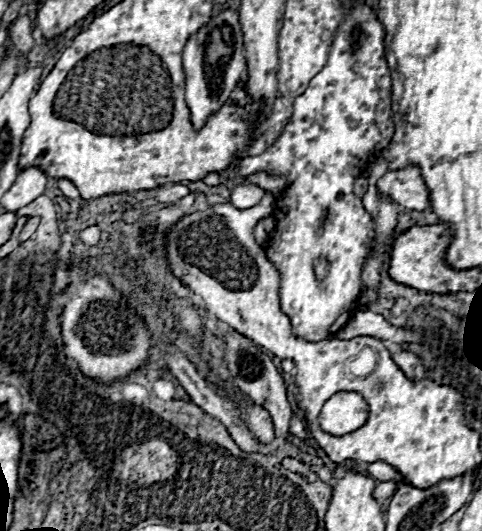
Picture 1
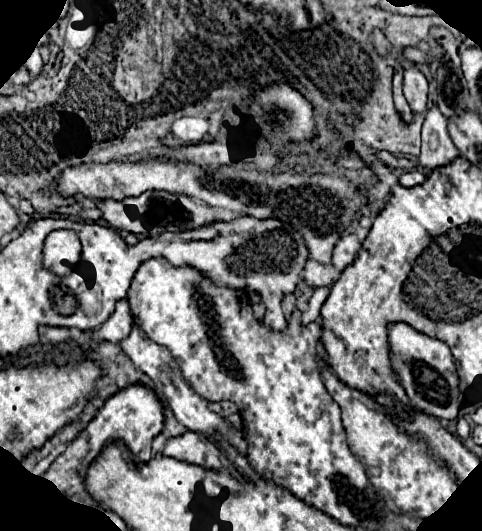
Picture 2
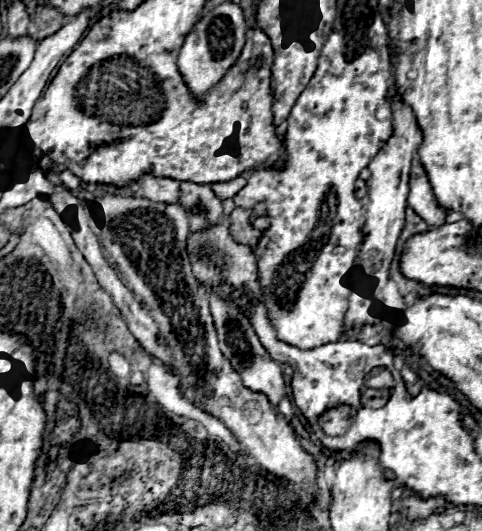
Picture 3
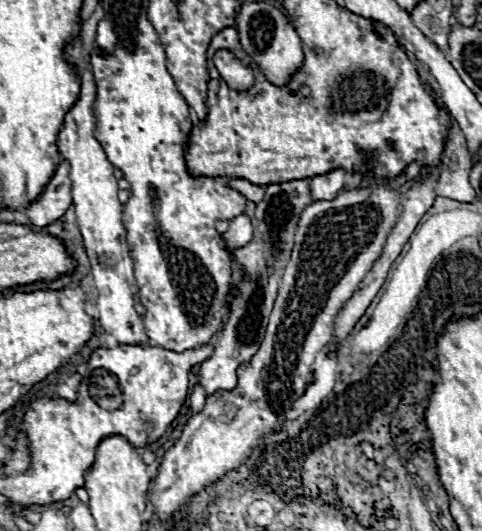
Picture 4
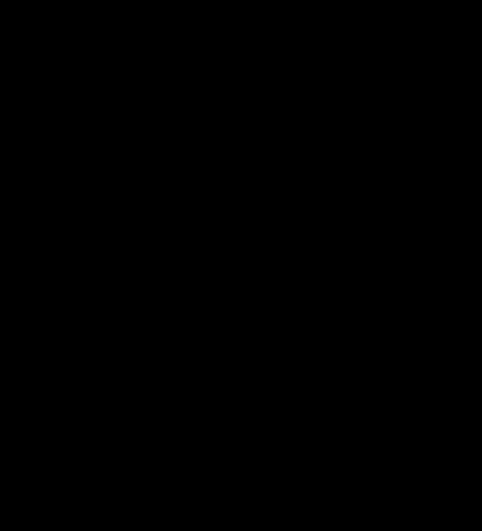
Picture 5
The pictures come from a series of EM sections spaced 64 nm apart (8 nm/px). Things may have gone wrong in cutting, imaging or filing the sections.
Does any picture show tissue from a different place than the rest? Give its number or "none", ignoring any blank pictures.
none

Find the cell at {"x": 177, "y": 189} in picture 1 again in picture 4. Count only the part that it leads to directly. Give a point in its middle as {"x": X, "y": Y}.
{"x": 326, "y": 187}

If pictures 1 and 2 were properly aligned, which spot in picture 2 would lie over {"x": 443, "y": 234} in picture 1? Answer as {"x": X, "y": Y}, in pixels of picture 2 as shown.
{"x": 142, "y": 445}

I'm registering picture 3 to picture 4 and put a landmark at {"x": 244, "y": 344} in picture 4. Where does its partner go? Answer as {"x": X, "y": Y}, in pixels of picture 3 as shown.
{"x": 237, "y": 344}

